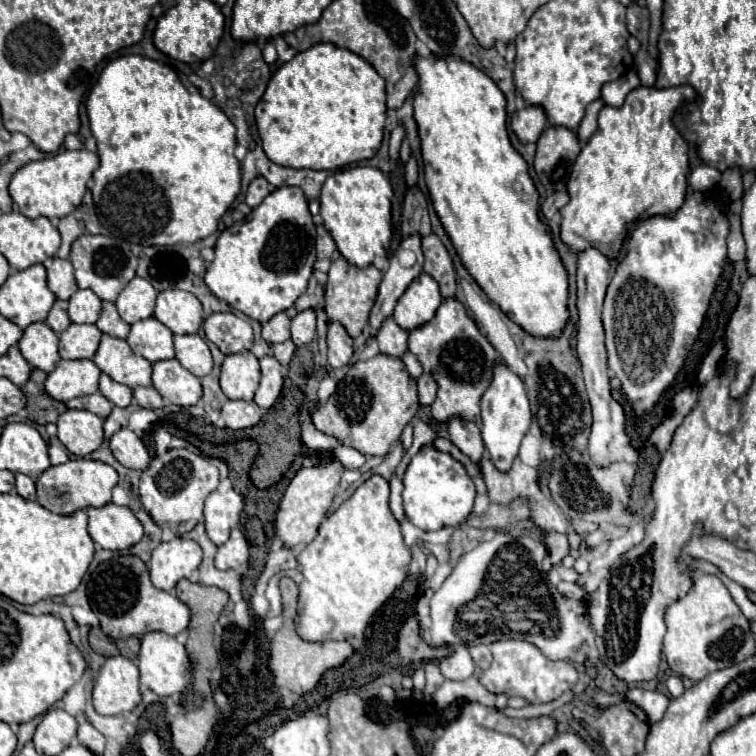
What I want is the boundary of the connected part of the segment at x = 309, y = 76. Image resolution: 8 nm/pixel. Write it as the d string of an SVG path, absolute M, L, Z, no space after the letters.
M315 44L281 64L255 108L269 160L311 170L335 170L375 156L383 140L385 114L385 80L367 60L335 44Z

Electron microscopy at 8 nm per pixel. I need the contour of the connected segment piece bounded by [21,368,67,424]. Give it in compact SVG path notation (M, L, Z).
M33 370L29 382L21 388L25 398L27 398L27 412L29 412L29 420L35 424L49 424L49 422L57 422L57 416L61 412L65 412L65 404L57 402L53 398L47 396L43 382L45 382L45 372L43 370Z

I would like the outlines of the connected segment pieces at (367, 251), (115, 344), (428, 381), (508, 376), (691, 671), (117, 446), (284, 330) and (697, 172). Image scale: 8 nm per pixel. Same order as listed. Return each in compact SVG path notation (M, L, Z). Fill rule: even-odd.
M353 166L335 170L321 188L323 226L333 236L339 252L349 264L367 268L375 256L385 256L391 244L391 184L379 168Z
M103 334L101 344L93 356L101 372L129 388L151 384L151 362L131 352L129 344L121 338Z
M421 376L417 380L417 390L419 390L419 402L421 406L429 406L435 400L435 392L437 392L437 384L431 376Z
M497 364L493 372L493 382L481 398L481 418L483 418L481 434L491 462L495 464L497 470L509 472L519 454L521 440L531 426L531 410L521 378L515 376L505 364Z
M697 576L687 596L667 608L665 624L665 660L675 674L685 676L693 682L703 680L715 670L733 666L737 660L741 662L755 656L755 638L749 628L749 620L743 616L729 590L717 576Z
M121 428L119 432L115 432L111 436L111 452L113 456L131 470L145 470L151 462L151 456L145 448L145 444L141 442L141 438L137 438L131 430Z
M279 312L267 324L263 324L263 338L269 344L289 340L291 338L291 334L289 334L289 316L285 312Z
M697 166L691 170L687 182L691 190L709 190L711 186L717 186L721 180L721 172L711 166Z

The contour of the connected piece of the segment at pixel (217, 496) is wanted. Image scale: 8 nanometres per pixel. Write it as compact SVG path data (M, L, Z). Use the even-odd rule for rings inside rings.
M229 490L225 494L211 492L205 500L205 530L213 544L221 546L229 538L229 532L239 524L243 510L243 498Z

